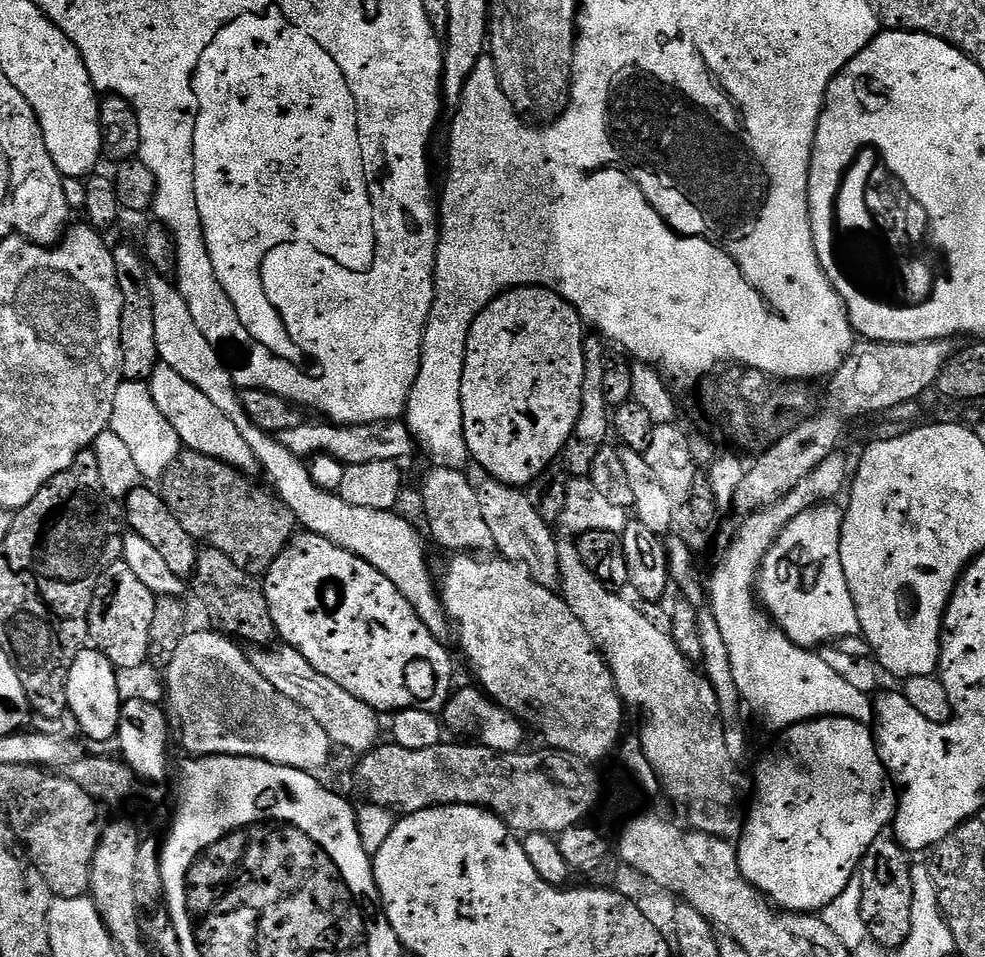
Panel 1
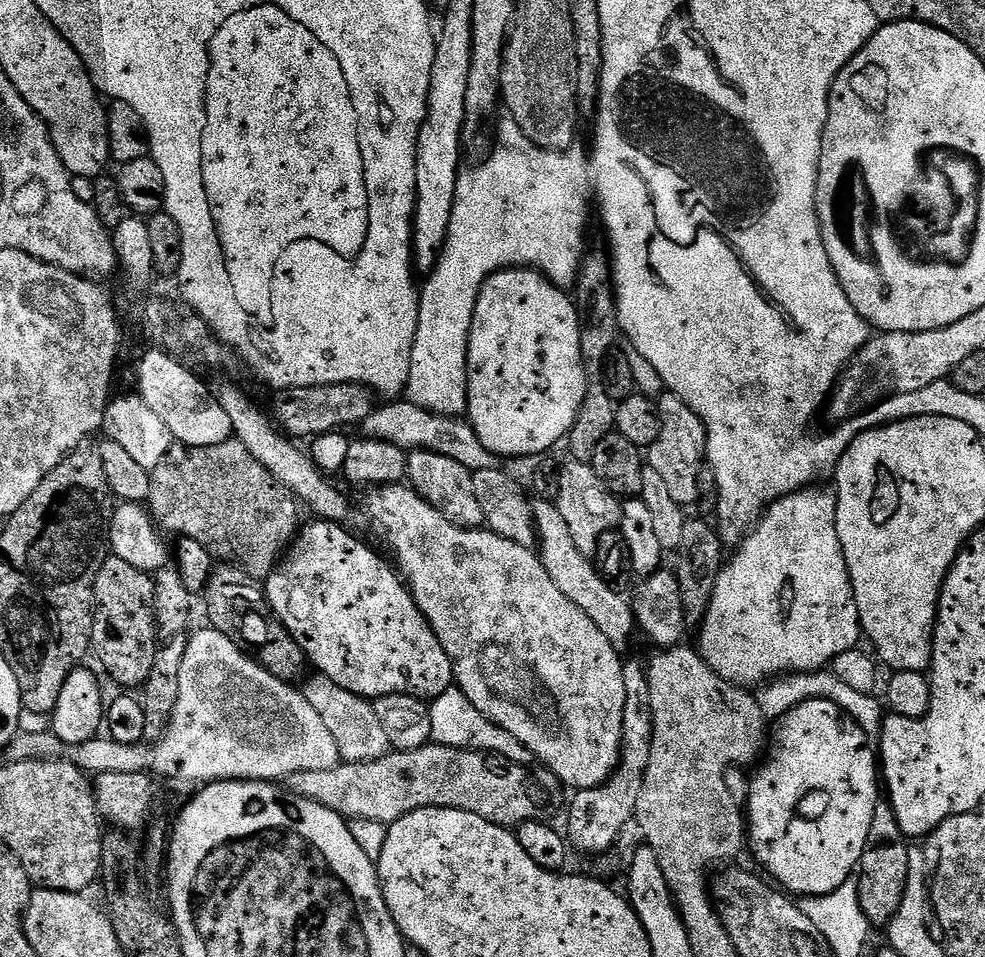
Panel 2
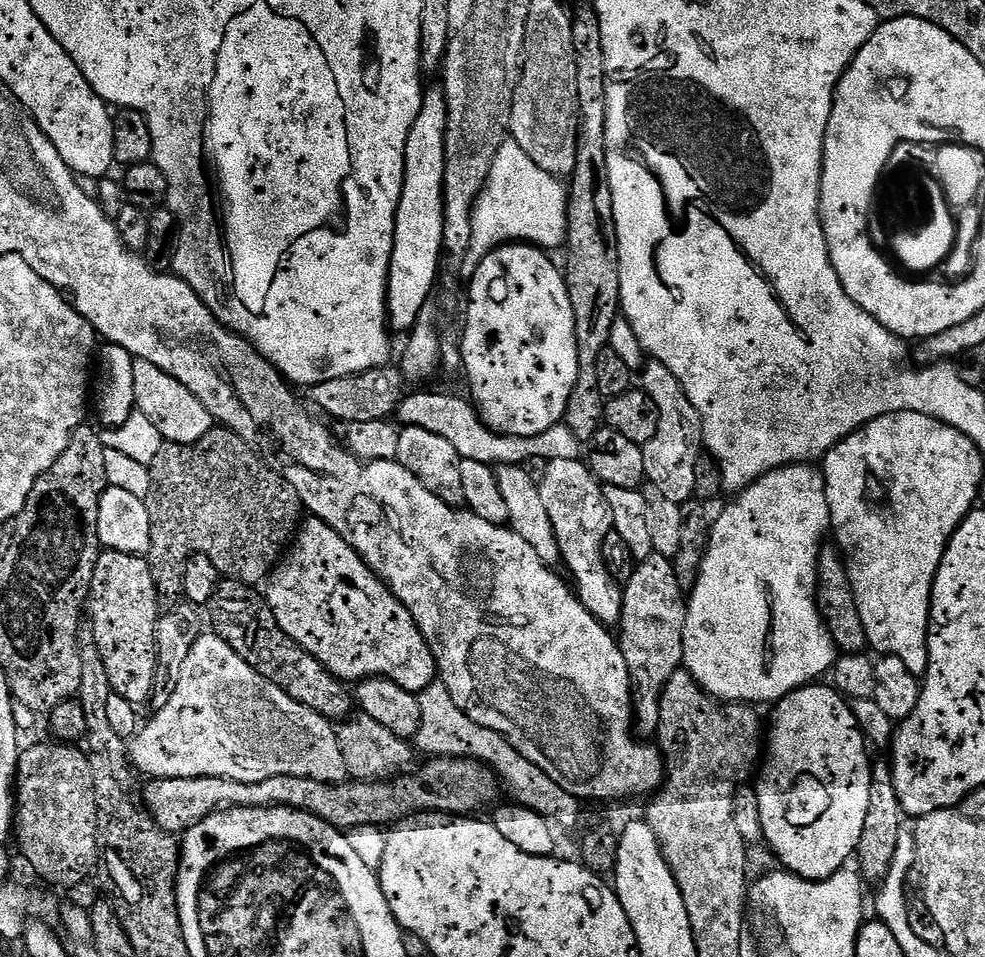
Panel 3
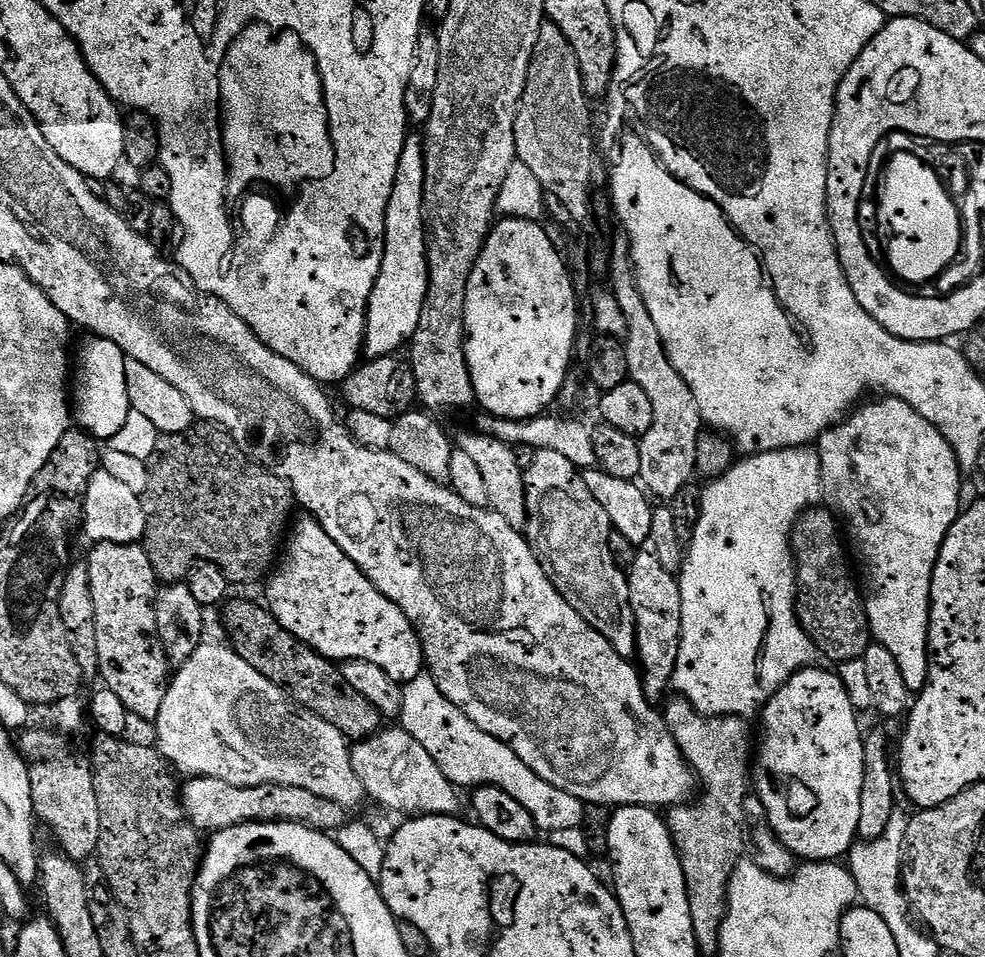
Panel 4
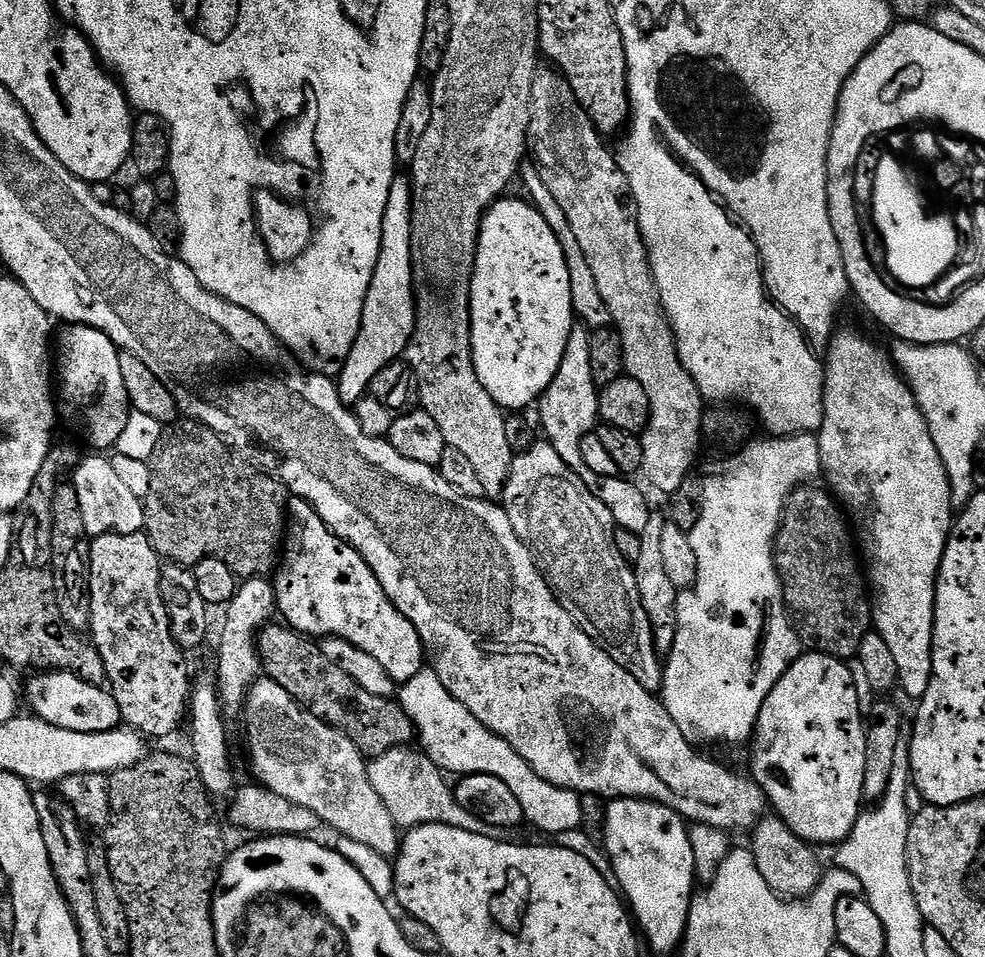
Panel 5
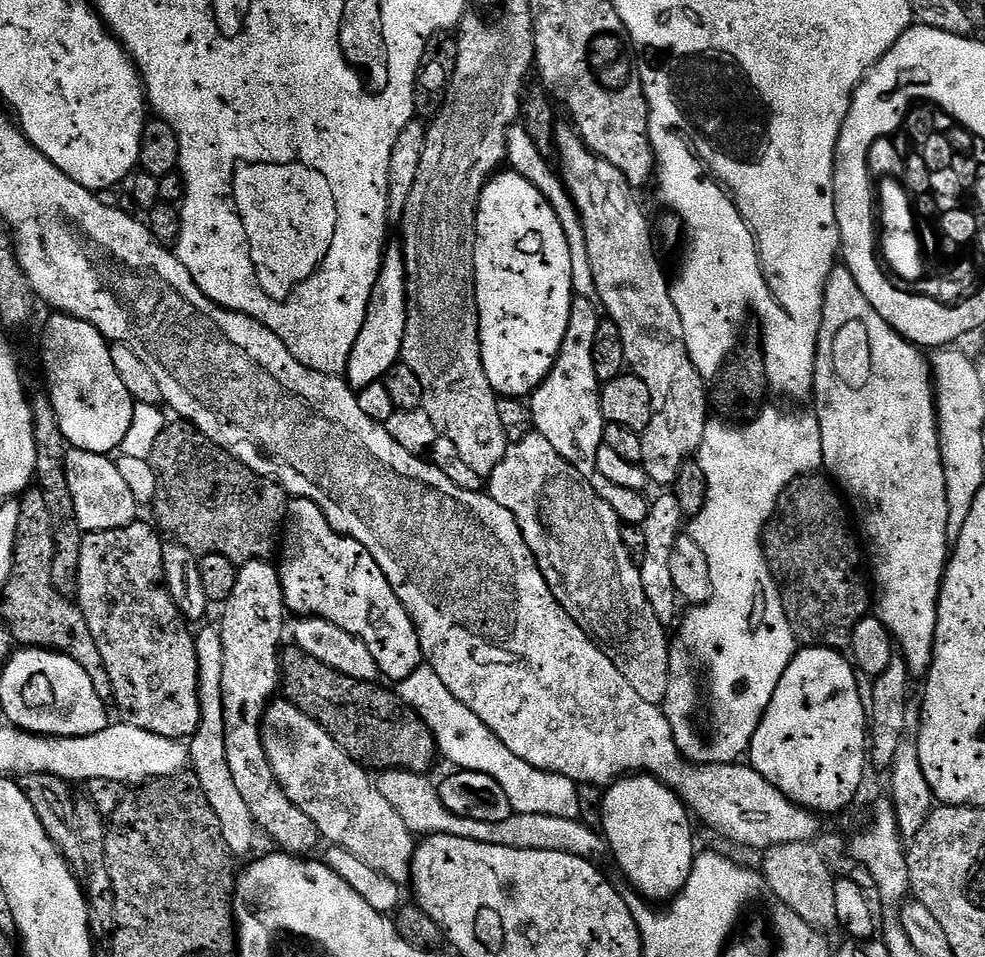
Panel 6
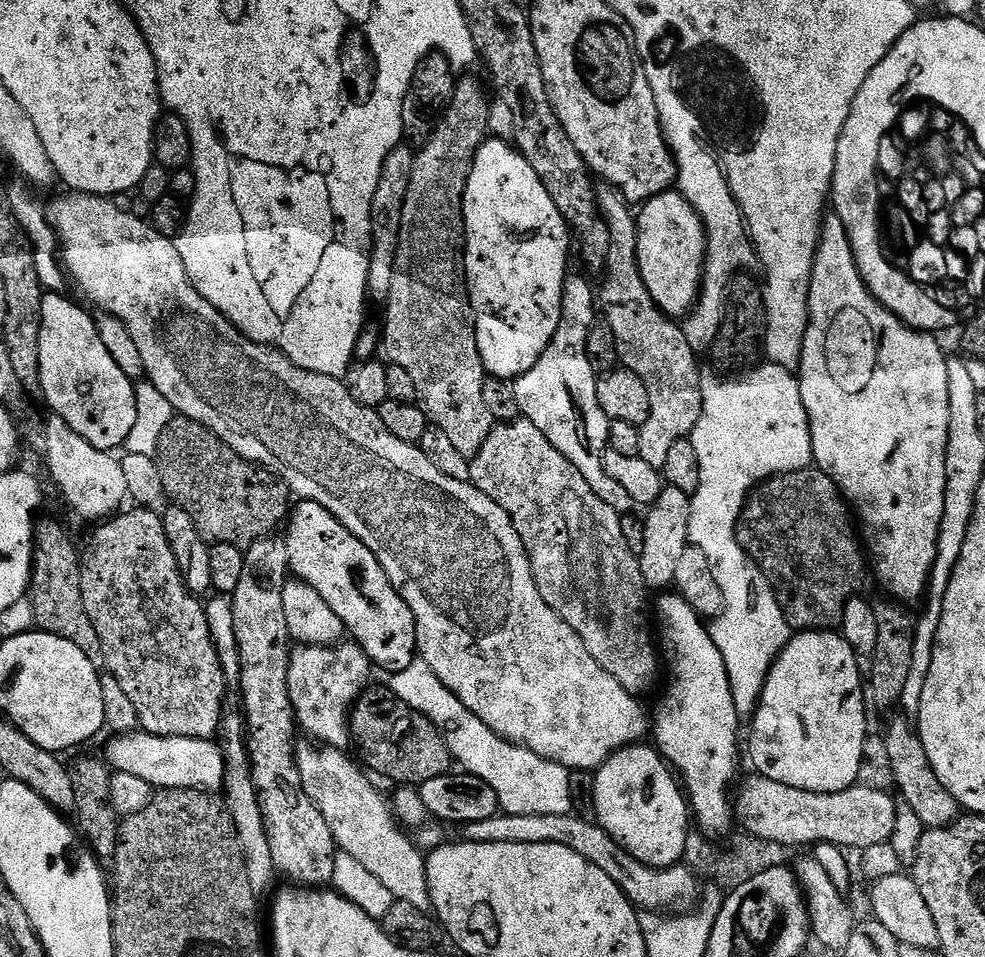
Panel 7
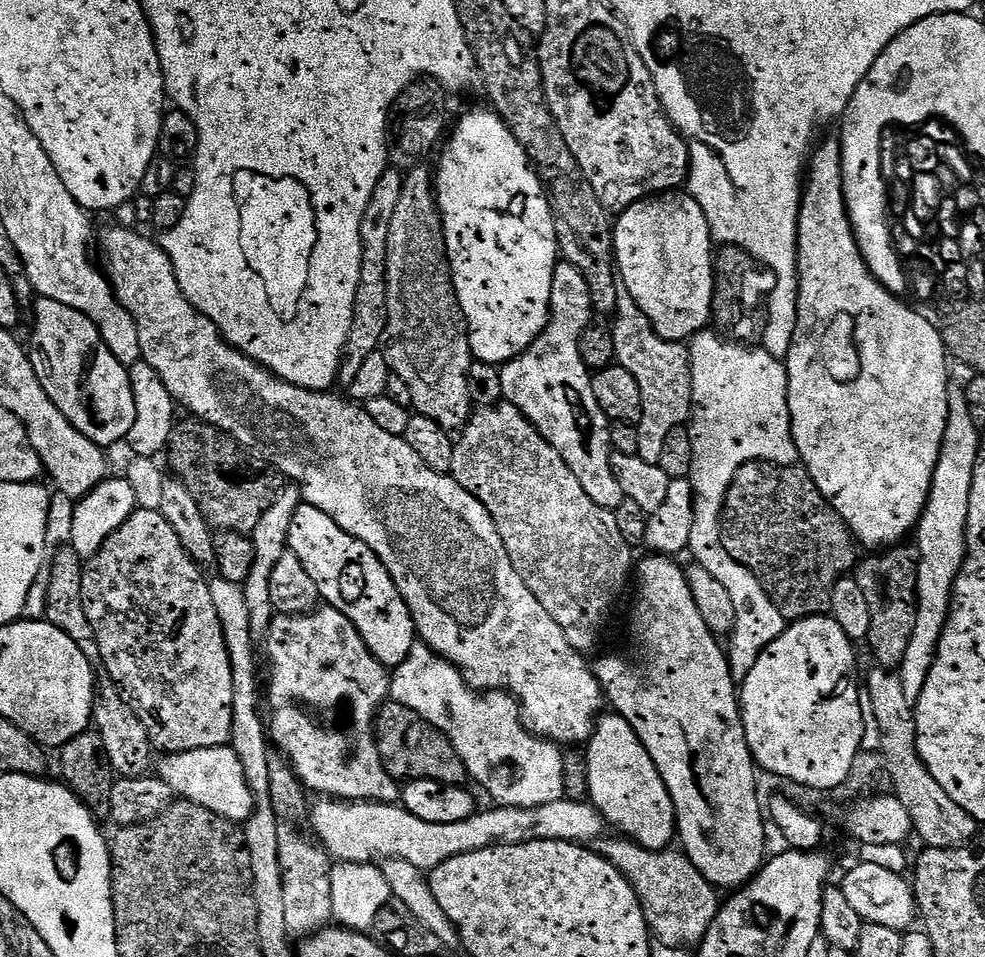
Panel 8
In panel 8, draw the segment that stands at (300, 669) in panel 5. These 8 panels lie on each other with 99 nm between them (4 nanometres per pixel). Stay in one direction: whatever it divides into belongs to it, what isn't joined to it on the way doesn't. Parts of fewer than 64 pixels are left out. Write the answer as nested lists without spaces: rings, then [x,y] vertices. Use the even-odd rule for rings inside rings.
[[[395,702],[385,703],[382,715],[378,720],[376,729],[376,741],[380,757],[384,760],[384,768],[397,780],[407,782],[409,780],[433,780],[443,784],[469,783],[470,777],[458,750],[442,734],[442,730],[435,728],[430,722],[426,722],[414,710]]]

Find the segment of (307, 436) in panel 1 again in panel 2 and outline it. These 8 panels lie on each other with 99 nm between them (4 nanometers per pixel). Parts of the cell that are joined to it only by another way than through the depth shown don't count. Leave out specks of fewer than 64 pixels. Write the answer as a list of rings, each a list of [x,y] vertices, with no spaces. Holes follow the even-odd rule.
[[[396,398],[384,402],[375,412],[366,418],[362,425],[363,435],[369,440],[379,440],[382,444],[393,444],[405,450],[430,450],[438,454],[446,454],[446,458],[454,458],[454,462],[462,462],[472,473],[478,470],[490,470],[501,467],[501,457],[495,456],[482,442],[478,442],[478,434],[474,434],[472,425],[467,419],[459,416],[440,416],[425,408],[409,404],[407,399]]]

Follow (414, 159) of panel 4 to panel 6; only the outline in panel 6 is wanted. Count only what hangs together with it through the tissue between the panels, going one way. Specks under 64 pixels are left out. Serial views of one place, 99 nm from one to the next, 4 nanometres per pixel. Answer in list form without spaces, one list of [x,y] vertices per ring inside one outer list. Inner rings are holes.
[[[389,243],[380,262],[376,285],[372,287],[372,297],[366,310],[366,322],[362,322],[362,330],[358,330],[358,342],[354,342],[354,350],[350,350],[350,362],[346,373],[349,388],[359,390],[371,384],[378,384],[388,375],[390,369],[400,360],[407,317],[404,250],[399,243]]]

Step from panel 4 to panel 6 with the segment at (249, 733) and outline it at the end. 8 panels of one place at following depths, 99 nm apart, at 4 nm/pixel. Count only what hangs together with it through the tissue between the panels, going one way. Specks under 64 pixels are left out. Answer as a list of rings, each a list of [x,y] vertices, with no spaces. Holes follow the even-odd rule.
[[[273,699],[262,722],[262,742],[266,758],[270,758],[270,766],[282,790],[286,790],[286,798],[290,798],[290,802],[294,802],[294,806],[298,806],[298,810],[302,810],[302,814],[314,822],[321,837],[329,840],[329,845],[350,850],[350,854],[362,858],[366,866],[378,870],[378,874],[390,878],[390,882],[404,886],[411,881],[412,853],[417,845],[413,832],[408,829],[406,822],[402,822],[402,818],[398,818],[398,814],[394,814],[394,806],[382,798],[373,777],[354,758],[350,758],[348,751],[338,746],[338,742],[334,742],[332,735],[319,722],[311,720],[291,700]]]

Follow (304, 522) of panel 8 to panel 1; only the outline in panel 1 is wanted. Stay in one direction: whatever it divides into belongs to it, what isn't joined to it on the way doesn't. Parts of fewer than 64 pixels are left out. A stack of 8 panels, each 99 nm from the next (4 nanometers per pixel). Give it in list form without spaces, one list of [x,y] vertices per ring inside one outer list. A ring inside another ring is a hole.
[[[300,530],[293,535],[288,547],[282,550],[282,554],[278,554],[278,558],[270,566],[270,570],[264,573],[262,587],[266,602],[270,606],[270,618],[274,618],[277,637],[281,641],[284,639],[283,643],[287,647],[298,650],[298,654],[302,654],[302,658],[306,658],[306,662],[310,662],[310,666],[314,666],[314,670],[318,670],[318,674],[326,674],[326,678],[330,678],[330,682],[338,682],[338,686],[342,686],[342,690],[354,694],[354,698],[366,702],[366,706],[376,709],[380,714],[391,714],[407,708],[418,707],[427,712],[443,713],[444,704],[446,708],[454,691],[452,656],[440,645],[443,643],[422,622],[422,618],[418,618],[414,606],[410,606],[410,602],[406,602],[406,598],[402,598],[402,594],[398,594],[398,586],[394,586],[394,582],[390,582],[390,578],[386,578],[386,574],[374,570],[374,566],[370,566],[370,562],[362,562],[362,558],[350,554],[346,549],[336,548],[334,542],[330,542],[318,534]]]

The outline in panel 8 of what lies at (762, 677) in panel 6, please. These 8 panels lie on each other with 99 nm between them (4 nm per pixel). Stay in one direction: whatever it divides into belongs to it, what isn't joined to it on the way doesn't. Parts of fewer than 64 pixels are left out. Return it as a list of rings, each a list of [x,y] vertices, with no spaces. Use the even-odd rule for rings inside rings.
[[[712,330],[702,331],[697,336],[692,337],[690,341],[690,355],[692,358],[692,414],[690,417],[690,429],[692,428],[692,473],[690,473],[690,479],[692,481],[692,488],[696,491],[696,517],[694,518],[694,530],[690,530],[690,542],[688,543],[687,551],[689,553],[692,552],[691,559],[695,563],[701,564],[706,570],[710,570],[710,574],[714,574],[714,578],[718,578],[718,582],[722,582],[722,586],[726,586],[727,592],[730,593],[730,599],[734,601],[736,626],[730,637],[732,649],[729,647],[726,655],[729,664],[732,666],[733,677],[743,678],[750,674],[750,670],[754,666],[754,662],[758,662],[762,650],[766,646],[770,646],[770,642],[774,642],[784,633],[786,621],[784,615],[778,610],[778,606],[774,606],[774,602],[768,597],[762,585],[760,585],[759,578],[746,566],[734,562],[734,558],[730,558],[730,554],[726,554],[726,550],[720,544],[720,518],[724,515],[724,500],[727,498],[728,491],[743,464],[749,464],[755,460],[764,460],[768,464],[797,463],[796,443],[792,437],[792,419],[788,413],[788,369],[781,361],[775,360],[766,350],[757,350],[752,346],[734,344],[731,340],[721,338]]]

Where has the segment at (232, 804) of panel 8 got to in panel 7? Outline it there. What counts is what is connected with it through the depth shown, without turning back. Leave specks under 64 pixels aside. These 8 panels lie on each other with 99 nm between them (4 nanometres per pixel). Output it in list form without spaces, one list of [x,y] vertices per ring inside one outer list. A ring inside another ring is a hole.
[[[140,730],[135,734],[120,734],[108,744],[106,763],[109,769],[132,774],[152,785],[153,789],[199,788],[220,790],[224,786],[224,759],[219,743],[177,736],[150,736]]]

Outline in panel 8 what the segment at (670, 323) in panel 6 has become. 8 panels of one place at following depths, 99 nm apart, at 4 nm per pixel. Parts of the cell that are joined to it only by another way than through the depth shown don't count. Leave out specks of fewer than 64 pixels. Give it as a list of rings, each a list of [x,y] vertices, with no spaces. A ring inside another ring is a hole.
[[[625,291],[620,293],[611,325],[616,364],[630,370],[630,374],[638,378],[642,390],[642,418],[636,425],[638,456],[651,464],[660,464],[664,451],[670,448],[670,430],[683,429],[692,414],[692,358],[689,349],[683,343],[667,340],[656,333],[632,295]]]

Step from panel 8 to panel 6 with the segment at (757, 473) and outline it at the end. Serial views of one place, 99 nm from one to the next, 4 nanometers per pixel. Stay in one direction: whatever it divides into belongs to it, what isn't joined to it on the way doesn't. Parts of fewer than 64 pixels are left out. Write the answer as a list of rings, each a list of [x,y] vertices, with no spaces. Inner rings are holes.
[[[805,474],[786,486],[786,490],[776,501],[776,510],[772,513],[771,520],[764,527],[764,557],[776,580],[786,622],[790,622],[790,630],[797,645],[805,648],[847,649],[852,642],[854,626],[870,612],[870,584],[869,581],[868,584],[864,581],[865,565],[864,568],[860,565],[861,541],[858,536],[856,541],[856,536],[852,533],[853,521],[850,519],[849,509],[846,504],[844,509],[843,503],[845,501],[841,493],[823,475]]]

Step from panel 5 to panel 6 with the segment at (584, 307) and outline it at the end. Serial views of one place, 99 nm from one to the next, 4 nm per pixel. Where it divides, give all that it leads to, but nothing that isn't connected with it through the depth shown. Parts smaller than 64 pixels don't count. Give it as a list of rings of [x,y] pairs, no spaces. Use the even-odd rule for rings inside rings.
[[[517,122],[511,125],[507,130],[507,154],[506,162],[511,171],[516,172],[520,176],[530,181],[532,185],[543,195],[551,204],[560,224],[562,224],[563,233],[566,234],[567,245],[570,246],[571,260],[571,278],[572,289],[579,295],[584,296],[587,300],[597,301],[599,296],[593,286],[593,271],[590,270],[589,255],[586,251],[585,232],[583,221],[580,219],[579,213],[574,207],[572,200],[569,198],[564,189],[563,181],[557,176],[546,162],[543,151],[533,141],[528,129],[523,123]]]

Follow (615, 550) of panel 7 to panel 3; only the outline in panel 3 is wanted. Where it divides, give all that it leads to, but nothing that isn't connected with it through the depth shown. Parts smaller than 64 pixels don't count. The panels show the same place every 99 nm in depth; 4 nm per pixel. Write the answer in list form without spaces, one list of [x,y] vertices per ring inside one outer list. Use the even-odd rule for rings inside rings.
[[[583,459],[549,460],[548,466],[546,478],[539,484],[540,493],[546,514],[550,514],[550,522],[554,526],[563,567],[568,567],[569,574],[576,579],[574,591],[582,606],[586,606],[586,610],[590,610],[601,624],[619,625],[624,593],[621,585],[615,583],[606,570],[606,562],[602,558],[606,534],[614,530],[604,488]]]

